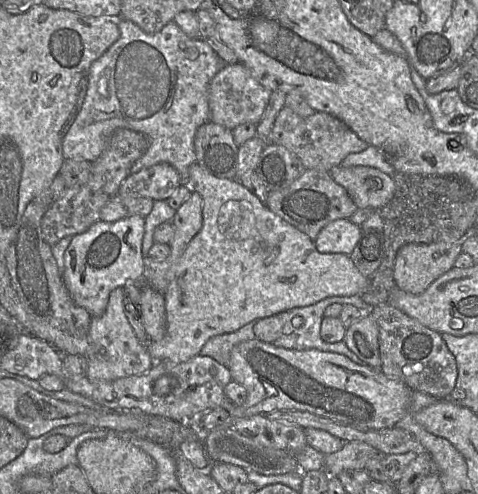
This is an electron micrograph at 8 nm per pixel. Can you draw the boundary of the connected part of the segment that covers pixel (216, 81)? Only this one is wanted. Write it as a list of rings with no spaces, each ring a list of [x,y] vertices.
[[[243,64],[224,65],[209,84],[210,122],[230,130],[244,123],[258,124],[263,117],[271,92],[261,85]]]

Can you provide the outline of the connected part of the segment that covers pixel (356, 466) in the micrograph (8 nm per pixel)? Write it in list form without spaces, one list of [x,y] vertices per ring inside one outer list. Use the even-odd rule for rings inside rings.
[[[361,441],[345,442],[343,448],[324,457],[323,469],[331,476],[337,477],[346,470],[363,470],[367,462],[379,451]]]

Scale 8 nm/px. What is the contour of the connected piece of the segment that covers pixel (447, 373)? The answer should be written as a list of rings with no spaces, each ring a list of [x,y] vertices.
[[[388,303],[370,308],[370,315],[379,329],[381,371],[389,378],[403,382],[413,391],[425,392],[439,399],[450,399],[456,387],[458,368],[441,334]]]

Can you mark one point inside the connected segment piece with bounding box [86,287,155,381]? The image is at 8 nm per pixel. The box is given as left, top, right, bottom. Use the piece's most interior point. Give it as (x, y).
(116, 352)

